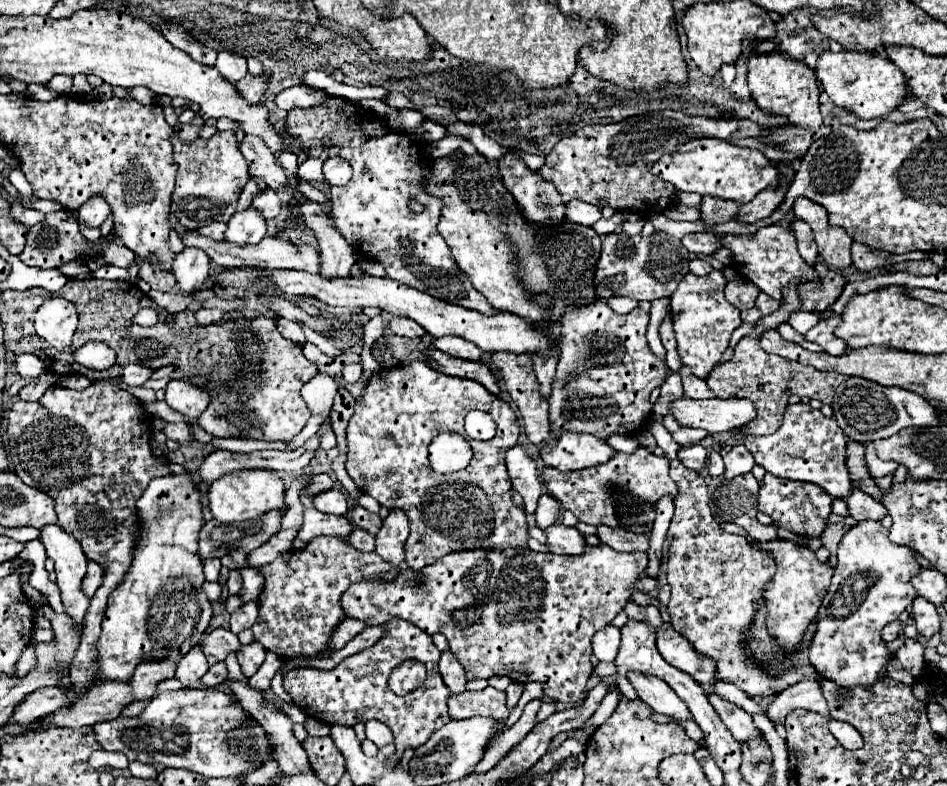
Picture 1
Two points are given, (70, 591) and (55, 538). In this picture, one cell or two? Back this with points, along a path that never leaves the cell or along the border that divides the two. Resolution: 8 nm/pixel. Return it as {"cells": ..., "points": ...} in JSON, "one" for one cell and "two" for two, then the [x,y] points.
{"cells":"one","points":[[64,565]]}

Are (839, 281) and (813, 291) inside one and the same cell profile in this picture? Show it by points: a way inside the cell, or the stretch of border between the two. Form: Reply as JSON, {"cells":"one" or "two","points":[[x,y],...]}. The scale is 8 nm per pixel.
{"cells":"one","points":[[827,293]]}

